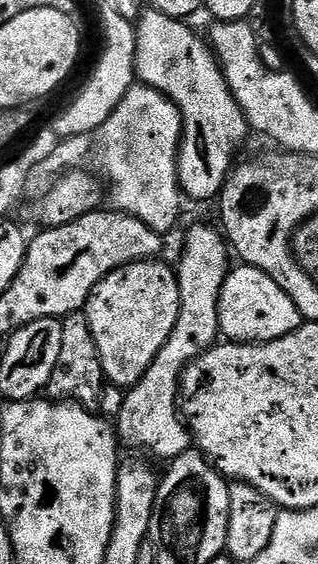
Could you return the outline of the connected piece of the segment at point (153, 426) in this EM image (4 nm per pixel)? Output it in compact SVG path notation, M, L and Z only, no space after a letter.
M209 225L190 227L185 250L181 253L181 266L178 264L175 269L181 300L179 319L143 379L122 396L125 398L115 420L115 432L124 448L126 445L129 449L138 449L141 452L138 454L158 457L162 463L172 461L191 448L191 434L179 412L181 376L200 353L213 348L219 337L219 299L225 278L231 272L231 249L226 238L214 229Z

